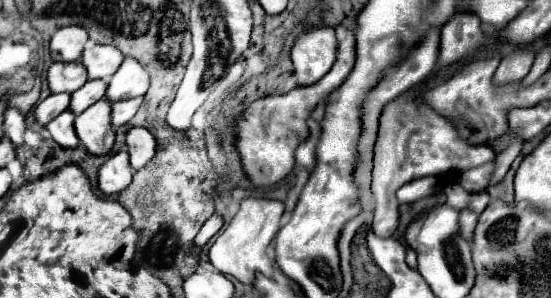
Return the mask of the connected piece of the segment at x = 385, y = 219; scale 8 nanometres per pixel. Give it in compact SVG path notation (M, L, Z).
M408 91L394 101L390 101L382 115L378 137L374 145L374 171L372 171L372 193L376 199L374 223L372 229L378 237L394 235L400 213L394 207L394 193L416 177L432 175L430 171L466 171L480 167L494 159L494 151L490 147L468 147L460 141L454 126L448 119L438 117L426 105L416 101L416 91Z

